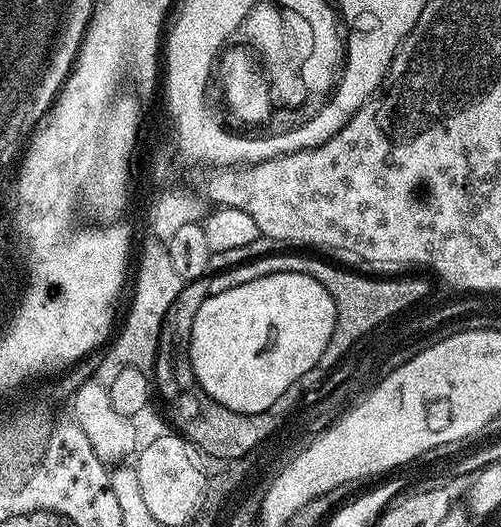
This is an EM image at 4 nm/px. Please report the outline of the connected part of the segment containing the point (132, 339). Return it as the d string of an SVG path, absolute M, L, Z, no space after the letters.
M154 241L144 248L143 255L139 258L139 271L136 274L134 271L133 274L135 295L132 296L131 307L127 310L127 319L124 322L122 319L113 341L106 347L107 355L99 362L98 379L100 381L110 381L112 376L121 372L125 366L144 372L154 371L163 321L185 285L183 278L177 276L177 268L169 257L166 245L162 241Z

